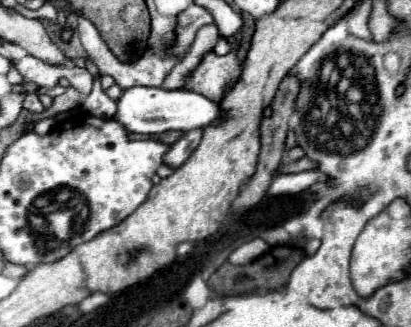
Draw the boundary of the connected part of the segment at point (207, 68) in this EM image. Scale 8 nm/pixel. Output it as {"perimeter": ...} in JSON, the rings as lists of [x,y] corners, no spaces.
{"perimeter":[[[236,49],[226,57],[218,57],[208,53],[202,63],[196,67],[192,77],[186,83],[186,89],[206,95],[212,101],[220,101],[224,97],[226,83],[240,77],[240,63],[236,57]]]}

